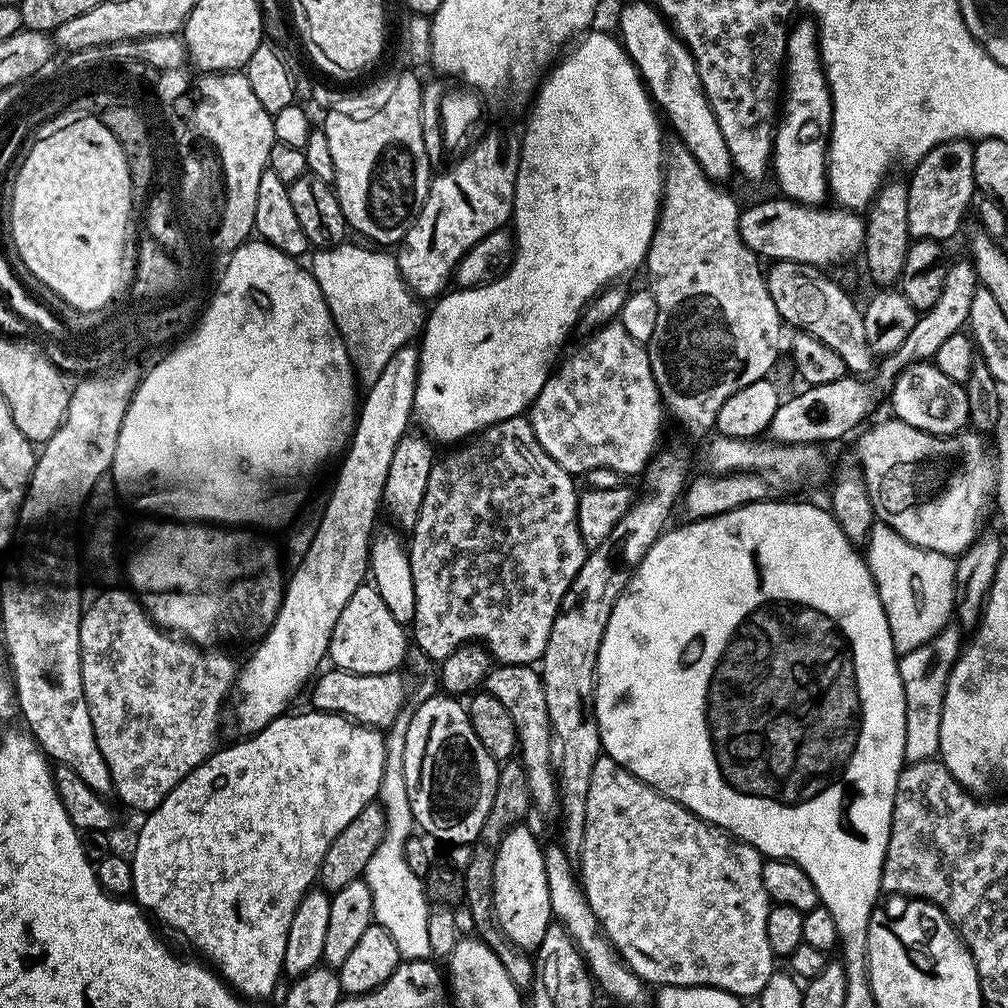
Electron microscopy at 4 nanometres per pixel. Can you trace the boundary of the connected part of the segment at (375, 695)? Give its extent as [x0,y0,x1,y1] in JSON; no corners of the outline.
[311,666,410,730]

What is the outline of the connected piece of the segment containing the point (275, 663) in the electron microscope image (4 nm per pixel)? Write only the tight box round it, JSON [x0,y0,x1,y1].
[230,342,420,734]

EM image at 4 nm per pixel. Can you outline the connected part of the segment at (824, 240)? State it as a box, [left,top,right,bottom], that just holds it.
[740,198,864,269]

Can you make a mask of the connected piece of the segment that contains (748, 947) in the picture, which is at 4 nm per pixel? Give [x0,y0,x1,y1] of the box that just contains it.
[578,754,774,998]

